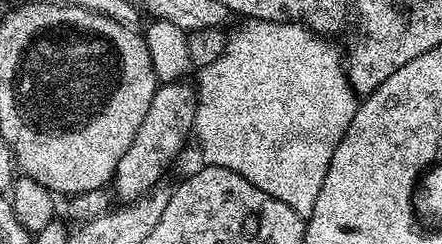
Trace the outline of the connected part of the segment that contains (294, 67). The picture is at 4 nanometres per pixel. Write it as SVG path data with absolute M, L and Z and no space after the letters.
M252 18L241 22L241 25L232 33L228 33L225 41L225 51L215 59L211 65L200 69L201 77L195 80L197 89L197 109L193 119L192 135L197 136L197 144L201 147L201 156L206 165L214 164L227 170L235 170L251 186L259 186L263 194L271 194L271 198L279 198L279 202L287 202L295 214L307 218L311 210L315 210L315 202L319 199L319 186L323 186L323 178L327 178L327 166L331 166L331 154L335 154L335 146L343 138L347 126L351 126L351 118L355 118L359 97L353 91L349 80L345 77L343 56L328 44L324 35L318 34L312 28L300 22L282 22L280 20L255 20Z

